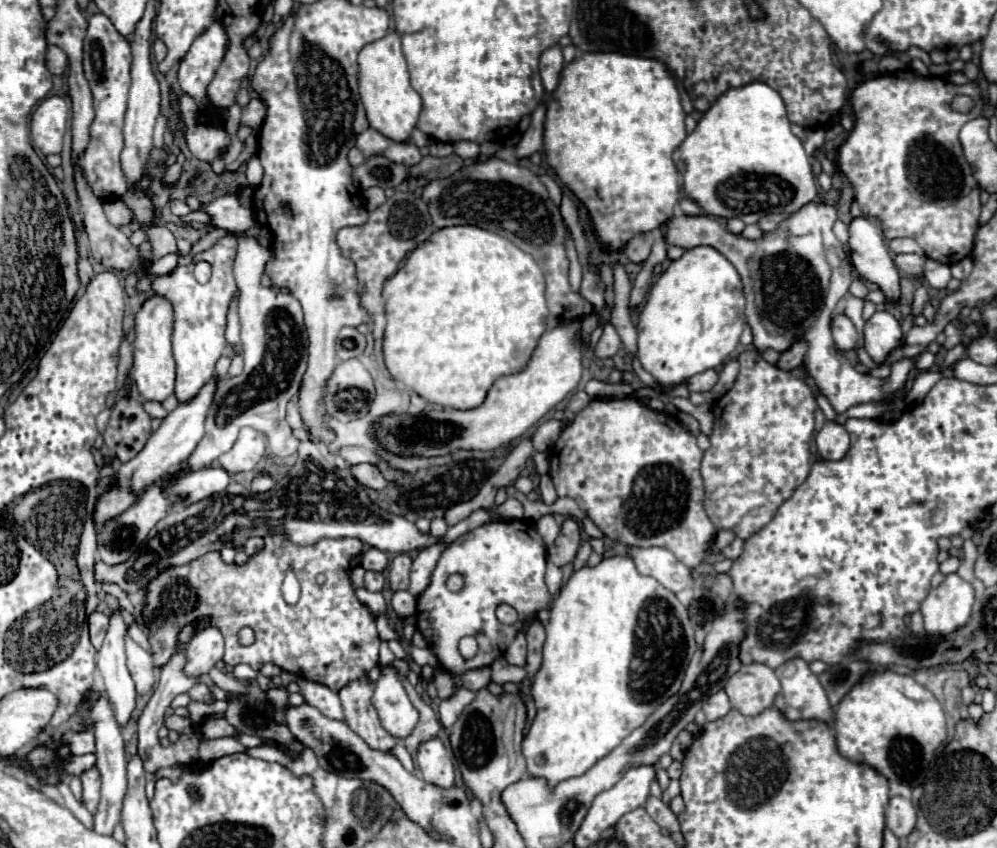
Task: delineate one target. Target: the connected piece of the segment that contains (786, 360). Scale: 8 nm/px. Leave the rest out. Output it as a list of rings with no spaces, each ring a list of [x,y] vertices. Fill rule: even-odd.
[[[798,341],[798,343],[794,343],[786,353],[780,355],[780,359],[778,359],[776,365],[778,365],[782,371],[794,371],[794,369],[798,369],[798,367],[802,365],[802,361],[804,361],[804,351],[806,351],[806,343],[804,343],[804,341]]]

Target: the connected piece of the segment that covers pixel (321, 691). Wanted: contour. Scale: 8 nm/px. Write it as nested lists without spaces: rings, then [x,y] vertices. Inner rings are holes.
[[[298,679],[298,687],[308,705],[316,707],[330,719],[342,719],[342,707],[340,707],[338,693],[330,691],[326,685],[320,685],[320,683],[308,681],[308,679]]]

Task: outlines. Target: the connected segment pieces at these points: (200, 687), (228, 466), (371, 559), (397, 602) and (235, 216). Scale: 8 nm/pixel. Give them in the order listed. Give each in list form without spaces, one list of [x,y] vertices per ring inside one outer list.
[[[196,683],[196,687],[192,687],[192,691],[188,691],[192,701],[202,701],[202,703],[214,703],[214,695],[212,691],[204,685],[204,683]]]
[[[244,427],[234,443],[234,447],[218,457],[218,463],[228,471],[228,473],[244,473],[252,471],[262,455],[266,451],[266,435],[252,429]]]
[[[370,547],[370,549],[362,555],[362,567],[364,567],[364,569],[384,571],[386,565],[388,565],[386,555],[384,555],[380,549],[376,549],[376,547]]]
[[[396,591],[392,595],[392,609],[396,611],[396,615],[400,619],[412,617],[412,615],[416,615],[416,597],[410,595],[408,591]]]
[[[222,195],[214,199],[210,207],[200,207],[198,211],[206,213],[214,227],[226,229],[230,233],[244,233],[256,225],[252,211],[242,207],[236,195]]]

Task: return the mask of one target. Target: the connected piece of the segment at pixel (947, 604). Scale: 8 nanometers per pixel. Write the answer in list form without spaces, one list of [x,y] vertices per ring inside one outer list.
[[[956,573],[946,575],[946,579],[934,587],[920,605],[926,633],[948,635],[956,631],[956,627],[962,627],[970,619],[974,601],[976,593],[972,583]]]

